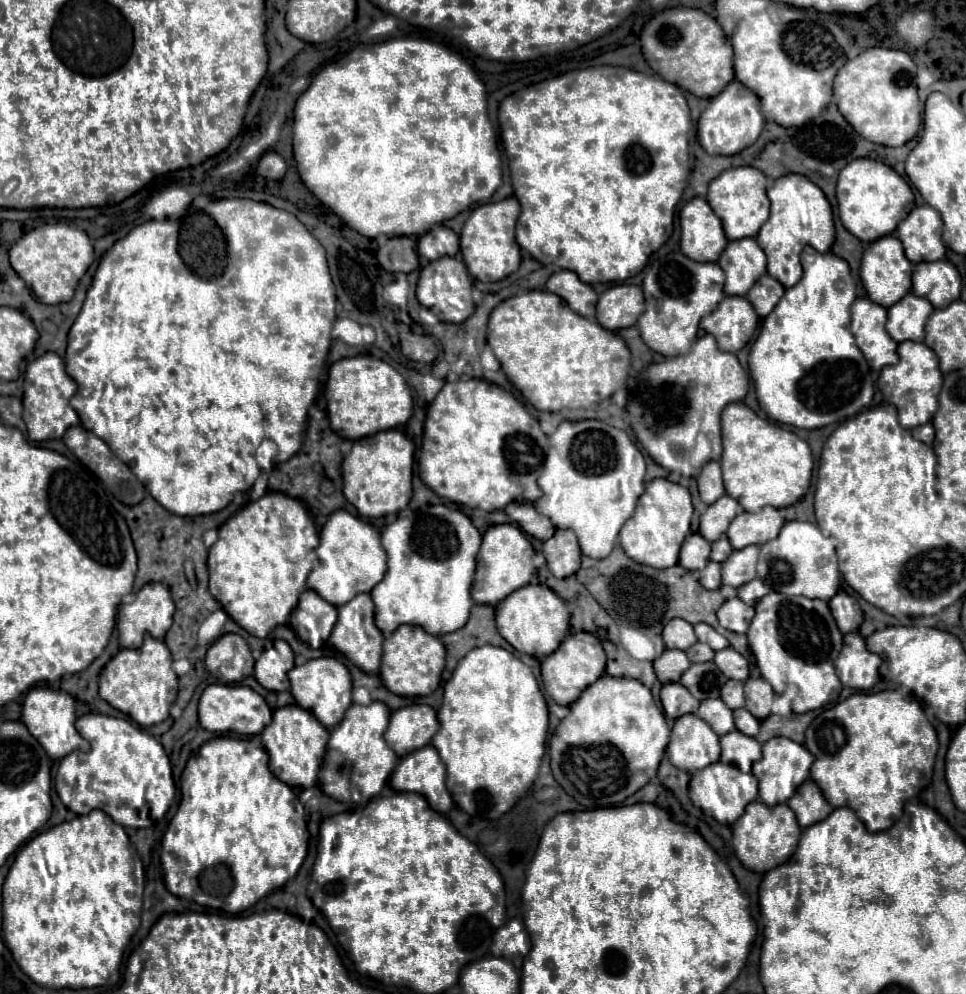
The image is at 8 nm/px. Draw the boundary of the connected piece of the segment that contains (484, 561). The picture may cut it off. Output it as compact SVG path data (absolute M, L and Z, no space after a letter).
M515 523L491 525L483 535L483 545L477 555L477 577L471 587L471 597L477 603L485 603L485 605L501 603L511 591L529 583L535 571L533 555L535 555L533 545Z

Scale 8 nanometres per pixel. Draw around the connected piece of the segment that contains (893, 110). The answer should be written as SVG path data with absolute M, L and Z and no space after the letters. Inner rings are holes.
M873 47L847 61L833 83L833 99L841 115L867 141L899 147L913 139L921 127L921 105L915 85L915 63L899 49Z

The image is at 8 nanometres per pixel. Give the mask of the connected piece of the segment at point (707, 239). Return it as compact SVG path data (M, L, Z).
M695 197L679 211L681 251L695 261L717 261L727 245L721 219L713 213L707 199Z

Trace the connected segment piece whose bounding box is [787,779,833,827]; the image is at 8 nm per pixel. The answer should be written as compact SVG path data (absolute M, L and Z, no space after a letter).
M807 779L795 791L795 795L787 801L787 805L795 811L801 827L809 827L809 825L825 819L833 811L833 807L827 803L827 799L823 797L823 793L819 791L819 787L813 779Z

